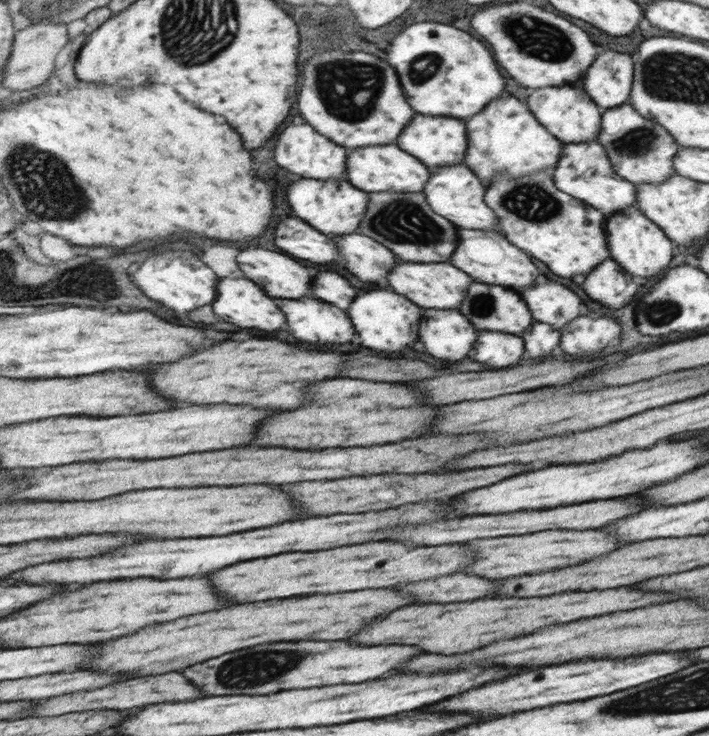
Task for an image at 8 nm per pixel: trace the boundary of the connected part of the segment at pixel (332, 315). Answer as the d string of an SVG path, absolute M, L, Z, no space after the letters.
M302 298L302 300L280 300L282 310L286 310L286 322L292 336L308 344L342 344L350 342L354 336L354 326L350 318L336 306L328 302Z

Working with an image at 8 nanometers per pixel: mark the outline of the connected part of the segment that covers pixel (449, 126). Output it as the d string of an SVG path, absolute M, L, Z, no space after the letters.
M416 114L409 122L408 128L402 132L402 142L398 146L421 159L430 170L438 166L454 166L465 160L468 152L469 137L465 121L456 118L438 118L438 116L422 116Z

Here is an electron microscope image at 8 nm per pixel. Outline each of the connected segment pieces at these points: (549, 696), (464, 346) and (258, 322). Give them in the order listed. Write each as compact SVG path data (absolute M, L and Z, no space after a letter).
M662 652L662 654L646 654L646 656L630 656L616 660L582 660L568 662L562 666L548 666L540 670L528 670L526 674L518 674L514 678L506 678L502 682L494 682L490 686L480 686L478 690L470 690L470 694L458 694L458 698L450 698L450 702L438 702L438 706L424 706L422 710L438 710L438 712L468 712L482 718L488 716L506 716L524 710L544 708L552 704L564 704L574 700L586 700L594 696L612 694L618 690L626 690L632 686L640 686L644 682L662 678L666 674L678 672L692 664L682 658L682 652Z
M458 308L451 310L424 310L420 340L426 352L438 360L458 362L477 342L477 328Z
M224 278L218 290L222 290L222 294L218 294L218 302L214 304L216 314L224 316L228 322L266 332L280 330L284 324L282 310L252 280Z

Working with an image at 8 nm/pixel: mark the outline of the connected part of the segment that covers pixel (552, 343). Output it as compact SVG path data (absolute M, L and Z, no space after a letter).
M534 320L521 337L525 339L526 352L530 358L544 358L551 354L557 344L560 344L561 331L555 330L549 324Z

